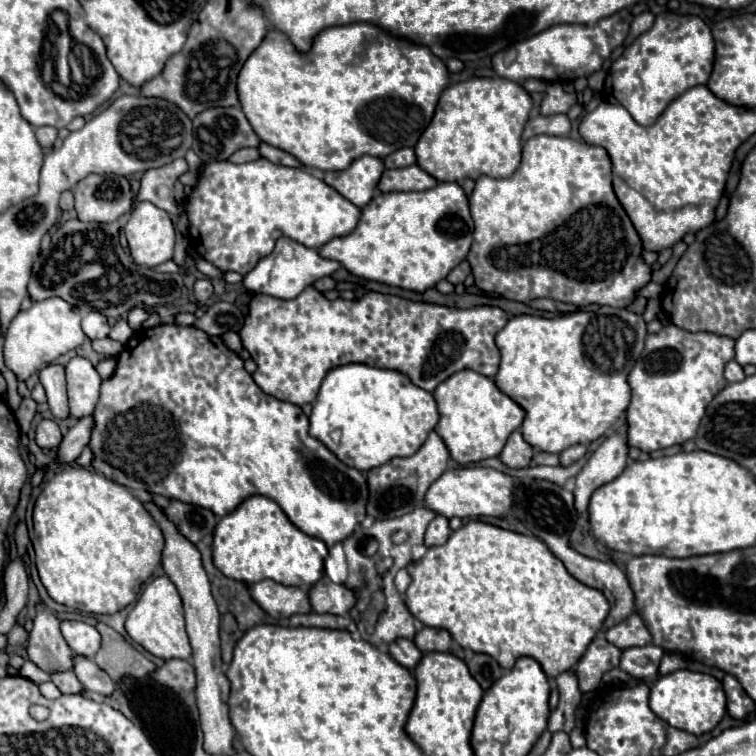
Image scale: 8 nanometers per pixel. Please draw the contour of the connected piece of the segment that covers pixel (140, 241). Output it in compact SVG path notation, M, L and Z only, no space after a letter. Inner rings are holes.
M137 202L125 226L131 258L139 266L157 266L173 258L175 228L171 216L151 202Z

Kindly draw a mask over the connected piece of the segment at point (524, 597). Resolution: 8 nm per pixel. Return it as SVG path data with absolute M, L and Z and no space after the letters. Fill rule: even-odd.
M471 520L455 530L447 544L429 546L427 554L409 566L409 576L411 584L405 590L405 604L425 626L447 630L463 648L487 652L507 670L519 656L531 656L543 666L549 678L557 678L581 660L609 614L607 598L599 590L575 580L539 538L481 520Z

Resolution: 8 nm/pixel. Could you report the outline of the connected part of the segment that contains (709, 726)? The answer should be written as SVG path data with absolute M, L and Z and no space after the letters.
M677 670L653 682L649 694L649 706L659 718L669 722L671 726L701 736L705 732L711 732L725 716L725 692L721 682L709 674Z

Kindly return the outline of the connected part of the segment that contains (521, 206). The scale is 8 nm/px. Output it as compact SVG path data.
M539 134L533 136L525 142L525 152L523 152L523 160L521 166L517 168L517 172L509 178L477 178L475 182L475 190L469 196L469 204L471 204L471 214L475 220L475 236L473 236L473 246L471 252L467 256L471 268L473 268L473 276L475 276L475 284L477 288L485 290L485 292L495 292L501 294L507 300L517 300L517 302L529 302L533 298L553 298L559 302L567 302L573 304L577 308L585 308L591 304L599 304L599 306L615 306L615 308L627 308L631 306L631 302L637 298L637 292L651 282L651 266L645 264L643 256L643 244L641 238L637 234L637 230L633 228L627 212L623 210L623 206L619 204L613 186L611 186L611 158L607 154L605 148L601 146L591 146L583 140L573 140L569 136L547 136L547 134Z

